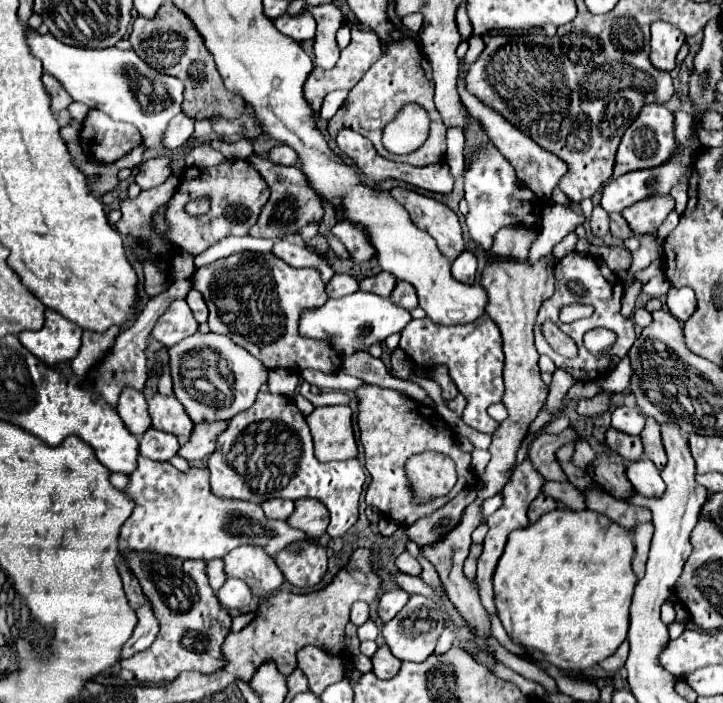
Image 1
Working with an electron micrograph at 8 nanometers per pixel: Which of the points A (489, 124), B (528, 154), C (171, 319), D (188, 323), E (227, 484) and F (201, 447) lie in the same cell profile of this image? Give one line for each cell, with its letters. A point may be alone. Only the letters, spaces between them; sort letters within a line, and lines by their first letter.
A B
C D
E
F

